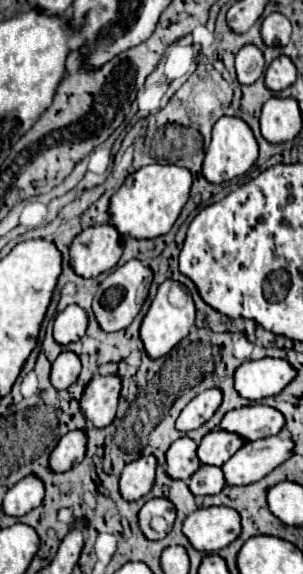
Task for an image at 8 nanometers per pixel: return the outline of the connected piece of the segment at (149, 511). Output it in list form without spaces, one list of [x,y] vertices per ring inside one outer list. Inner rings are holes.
[[[161,497],[161,499],[149,499],[149,501],[143,505],[143,509],[139,511],[139,525],[141,525],[141,531],[145,533],[147,539],[163,539],[163,537],[167,535],[167,531],[173,529],[175,517],[177,517],[177,513],[175,513],[171,501],[163,499],[163,497]],[[155,517],[161,517],[161,519],[165,521],[165,527],[161,527],[161,529],[163,529],[161,533],[151,527],[151,521],[153,521]]]

